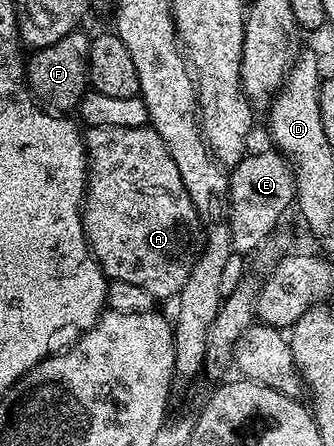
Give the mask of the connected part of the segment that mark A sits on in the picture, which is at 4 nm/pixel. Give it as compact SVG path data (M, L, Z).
M148 125L142 127L91 127L84 133L84 150L88 152L88 188L84 191L82 206L84 234L88 240L88 248L92 250L92 256L99 261L101 269L104 270L105 278L134 283L134 287L142 287L142 291L150 291L150 295L154 299L175 298L192 270L194 260L192 228L197 228L198 218L194 211L194 203L190 203L190 195L182 183L182 175L178 175L178 166L174 164L174 159L170 159L170 151L166 151L166 143L162 143L162 139L157 135L155 129Z

